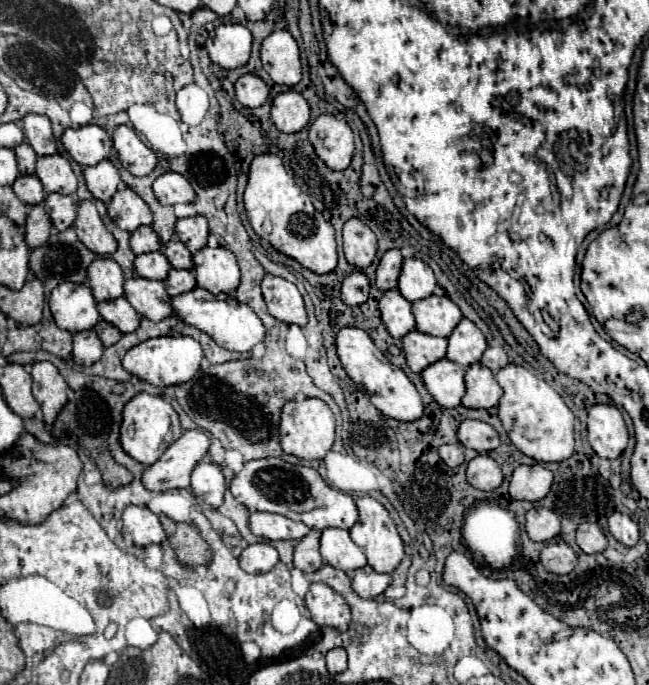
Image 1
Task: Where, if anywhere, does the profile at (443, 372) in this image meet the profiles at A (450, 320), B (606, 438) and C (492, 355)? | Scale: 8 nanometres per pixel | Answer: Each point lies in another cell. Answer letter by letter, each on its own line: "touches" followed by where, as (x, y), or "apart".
A: apart
B: apart
C: apart

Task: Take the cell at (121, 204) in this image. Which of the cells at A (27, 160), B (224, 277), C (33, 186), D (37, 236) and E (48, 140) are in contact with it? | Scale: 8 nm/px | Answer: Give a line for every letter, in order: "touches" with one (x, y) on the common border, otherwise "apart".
A: apart
B: apart
C: apart
D: apart
E: apart

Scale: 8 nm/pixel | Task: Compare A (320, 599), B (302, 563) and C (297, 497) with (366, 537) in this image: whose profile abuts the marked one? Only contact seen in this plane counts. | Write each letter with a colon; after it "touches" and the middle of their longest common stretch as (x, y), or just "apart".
A: apart
B: apart
C: touches (358, 513)

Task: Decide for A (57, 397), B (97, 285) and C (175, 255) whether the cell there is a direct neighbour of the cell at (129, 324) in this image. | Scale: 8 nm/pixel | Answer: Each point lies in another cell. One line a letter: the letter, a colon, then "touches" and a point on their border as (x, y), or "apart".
A: apart
B: touches (110, 299)
C: apart

